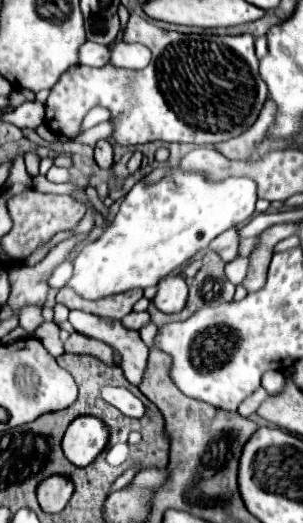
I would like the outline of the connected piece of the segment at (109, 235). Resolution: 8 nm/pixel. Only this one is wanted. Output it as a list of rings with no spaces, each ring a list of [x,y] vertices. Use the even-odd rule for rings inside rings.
[[[180,165],[168,167],[168,173],[152,185],[136,183],[130,193],[120,203],[120,213],[104,229],[102,237],[92,243],[82,243],[78,253],[72,257],[74,273],[66,287],[74,289],[84,299],[102,299],[114,293],[124,293],[128,289],[146,289],[156,285],[162,277],[178,271],[188,259],[200,249],[208,247],[214,237],[226,229],[246,221],[254,213],[256,205],[256,183],[248,177],[228,177],[224,181],[208,181],[202,171],[184,171]],[[194,203],[190,211],[186,205]]]

